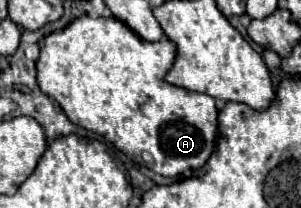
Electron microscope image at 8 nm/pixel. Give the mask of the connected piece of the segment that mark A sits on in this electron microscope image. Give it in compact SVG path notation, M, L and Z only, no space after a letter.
M80 16L64 30L50 32L40 40L40 58L36 60L40 90L56 100L72 124L88 132L110 136L110 142L138 164L152 168L162 176L180 176L184 170L196 170L212 154L218 126L216 102L208 94L190 92L164 80L176 58L176 44L168 38L158 42L142 40L124 22L116 18Z

